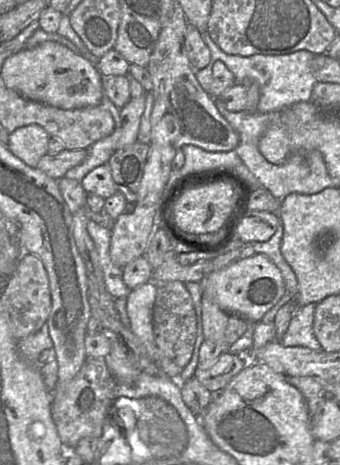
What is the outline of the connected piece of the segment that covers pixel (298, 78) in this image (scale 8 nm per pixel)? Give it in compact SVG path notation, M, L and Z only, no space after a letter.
M207 30L200 33L210 50L211 58L205 68L194 70L194 74L198 83L208 94L212 82L213 66L217 61L221 61L233 73L236 83L243 83L246 79L252 79L258 83L260 97L257 112L259 113L283 111L296 103L311 99L312 89L317 82L310 70L310 62L316 56L314 53L300 50L283 55L256 54L249 57L229 55L213 42Z

